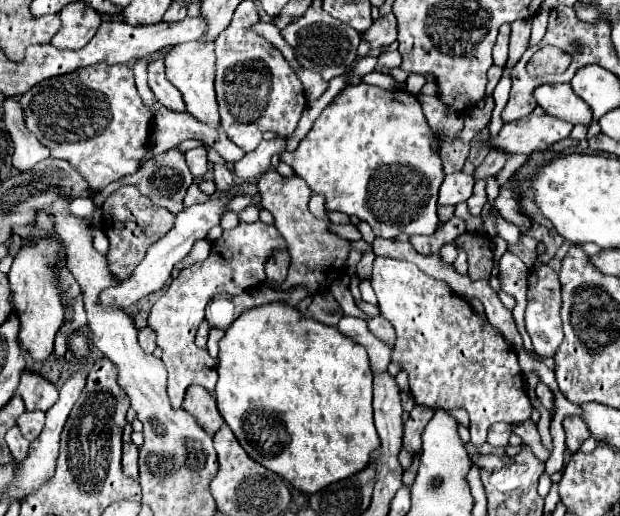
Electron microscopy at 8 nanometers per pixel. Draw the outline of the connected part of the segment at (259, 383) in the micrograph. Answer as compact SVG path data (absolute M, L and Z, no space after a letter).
M286 303L260 305L260 307L244 311L226 329L224 339L220 339L218 361L220 361L220 365L218 365L220 377L218 377L218 383L216 383L216 403L218 403L220 415L230 425L230 429L238 437L244 451L254 461L264 465L266 469L278 473L286 483L290 483L292 487L296 487L298 491L302 491L306 495L312 495L312 493L316 493L318 489L324 489L330 483L352 477L352 473L362 471L370 463L370 453L380 445L380 439L378 439L378 433L376 433L374 421L372 421L372 371L370 371L370 363L368 363L366 349L362 345L358 345L356 341L348 339L346 335L342 335L336 327L328 327L328 325L322 325L314 319L306 319L298 309L294 309Z

